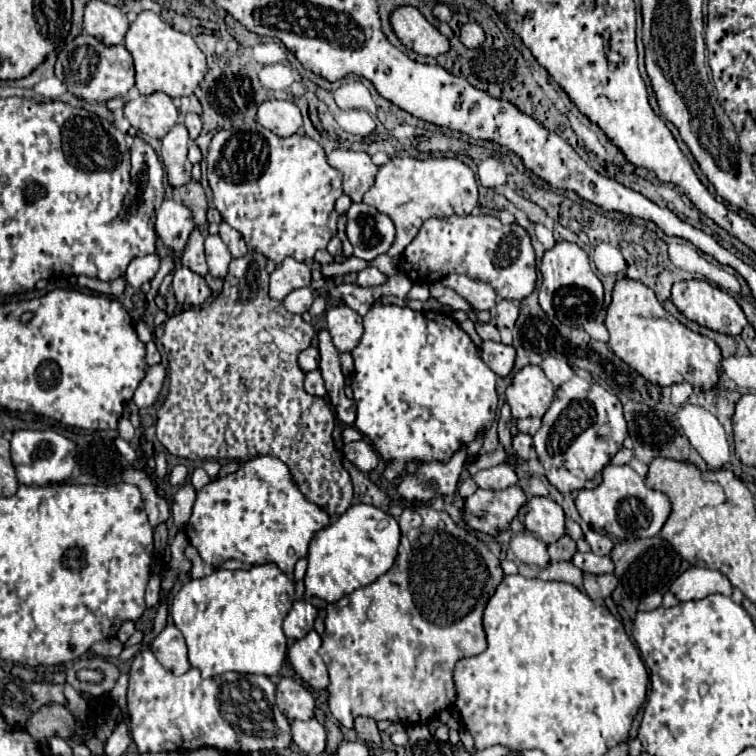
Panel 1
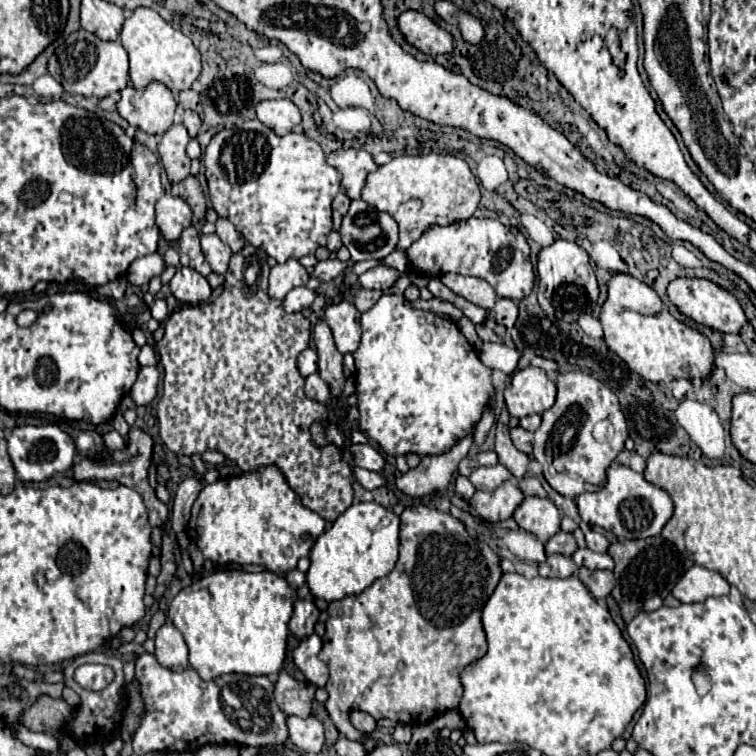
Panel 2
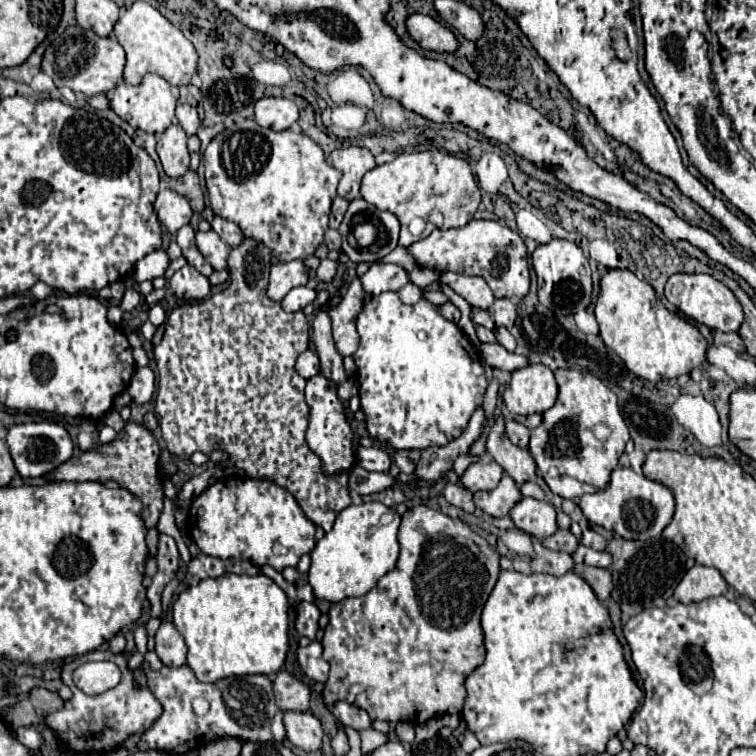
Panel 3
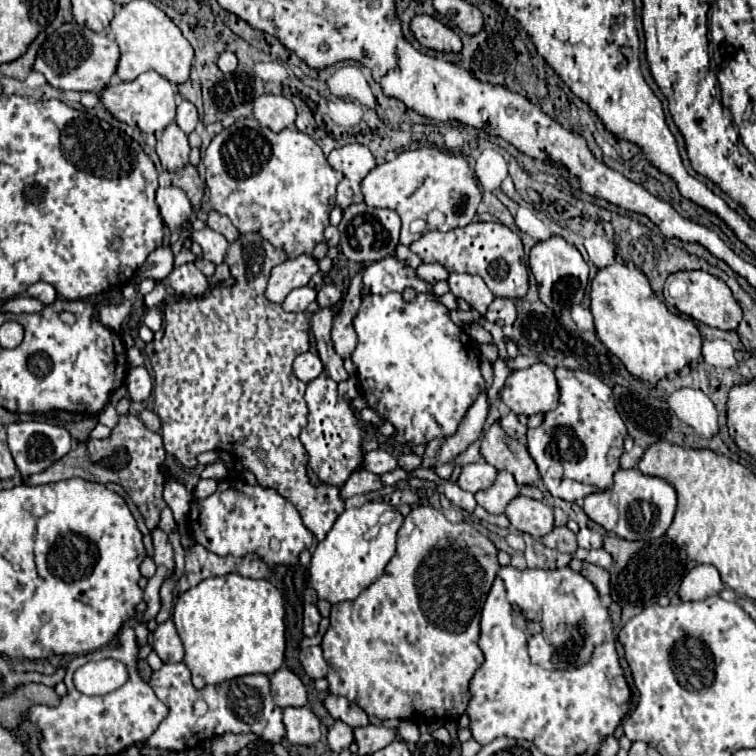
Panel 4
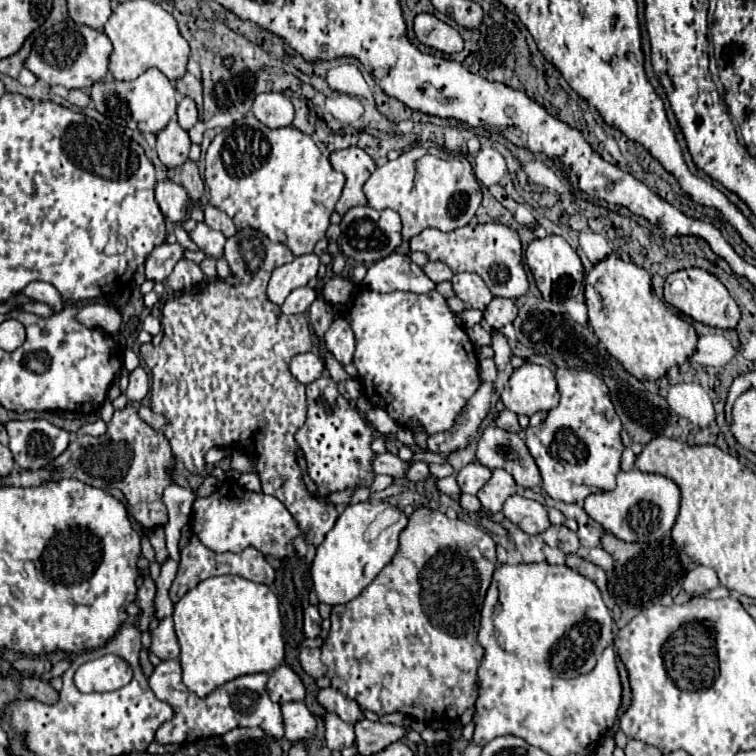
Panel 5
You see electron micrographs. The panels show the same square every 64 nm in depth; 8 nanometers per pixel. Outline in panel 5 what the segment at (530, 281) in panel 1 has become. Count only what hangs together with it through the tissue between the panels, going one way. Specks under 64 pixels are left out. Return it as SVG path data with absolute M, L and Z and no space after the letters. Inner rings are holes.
M476 224L464 226L452 232L440 232L426 228L422 234L410 240L412 252L424 252L430 260L440 260L450 266L452 272L474 272L478 274L490 292L498 298L520 298L528 292L528 276L522 266L522 246L518 232L504 224Z

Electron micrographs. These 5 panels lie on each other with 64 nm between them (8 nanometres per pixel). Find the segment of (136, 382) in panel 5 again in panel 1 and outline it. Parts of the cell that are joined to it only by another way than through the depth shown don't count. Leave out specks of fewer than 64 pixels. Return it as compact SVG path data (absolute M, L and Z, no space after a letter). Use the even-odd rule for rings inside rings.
M156 364L148 370L146 378L142 380L142 384L134 394L134 402L138 408L150 408L158 400L164 386L164 378L166 378L166 368L162 364Z

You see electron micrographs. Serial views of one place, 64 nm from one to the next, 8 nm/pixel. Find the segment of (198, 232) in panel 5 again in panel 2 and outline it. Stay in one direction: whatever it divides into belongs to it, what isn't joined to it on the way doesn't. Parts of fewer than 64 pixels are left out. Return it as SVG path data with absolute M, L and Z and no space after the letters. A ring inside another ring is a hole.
M202 234L200 240L202 240L202 252L204 252L208 264L212 266L212 272L226 274L232 250L216 234Z

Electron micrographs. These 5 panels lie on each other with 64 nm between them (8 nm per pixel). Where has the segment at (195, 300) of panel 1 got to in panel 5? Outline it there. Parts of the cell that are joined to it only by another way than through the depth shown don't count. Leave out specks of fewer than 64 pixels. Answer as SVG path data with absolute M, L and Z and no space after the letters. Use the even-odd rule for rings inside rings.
M180 260L180 262L174 266L172 274L166 278L166 282L168 282L168 286L170 286L172 290L178 290L178 292L182 292L182 290L192 290L192 288L196 288L200 282L204 282L204 274L202 274L202 270L200 270L200 266L198 266L196 262Z

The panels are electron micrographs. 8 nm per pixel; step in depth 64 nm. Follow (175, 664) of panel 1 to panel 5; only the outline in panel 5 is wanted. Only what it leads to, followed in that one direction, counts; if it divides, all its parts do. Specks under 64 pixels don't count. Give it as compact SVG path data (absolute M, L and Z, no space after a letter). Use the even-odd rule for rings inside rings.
M172 618L160 620L158 628L152 632L150 652L154 652L160 660L174 660L180 656L180 644L178 644L176 634L174 634Z

